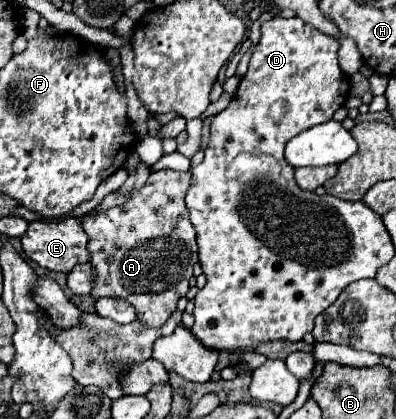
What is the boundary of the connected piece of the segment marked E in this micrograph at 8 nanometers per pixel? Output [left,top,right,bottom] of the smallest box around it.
[21,217,91,273]

